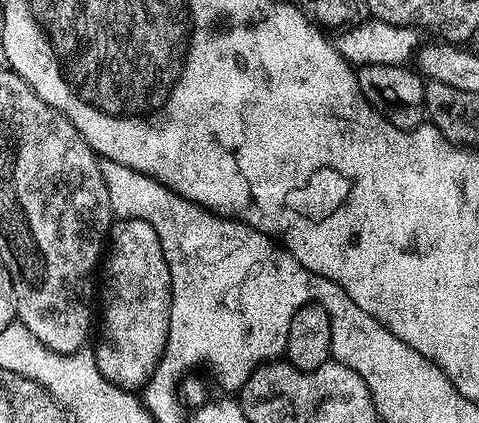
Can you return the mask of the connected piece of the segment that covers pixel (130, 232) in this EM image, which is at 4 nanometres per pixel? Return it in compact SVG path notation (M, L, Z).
M138 217L114 220L107 238L104 265L105 310L99 313L102 321L95 348L97 366L113 385L137 391L161 361L171 319L171 271L155 227Z

